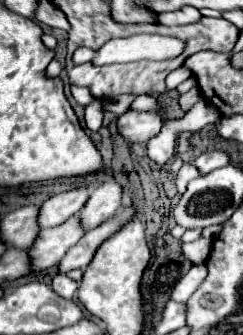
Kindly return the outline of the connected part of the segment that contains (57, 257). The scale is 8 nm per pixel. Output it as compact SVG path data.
M80 214L68 218L60 226L44 228L30 250L32 270L38 272L56 266L64 258L68 248L72 248L84 236L84 232L86 230L80 222Z

